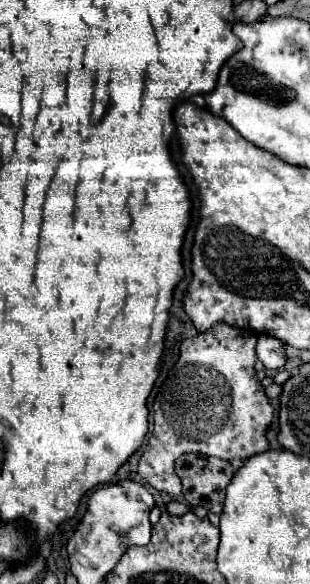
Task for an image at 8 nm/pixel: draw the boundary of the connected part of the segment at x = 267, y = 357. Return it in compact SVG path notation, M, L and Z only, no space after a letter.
M262 334L262 336L258 336L256 356L258 356L258 360L260 360L266 368L278 370L278 368L282 368L284 362L286 362L286 356L284 356L284 352L282 352L282 346L284 346L284 344L282 344L280 340Z

